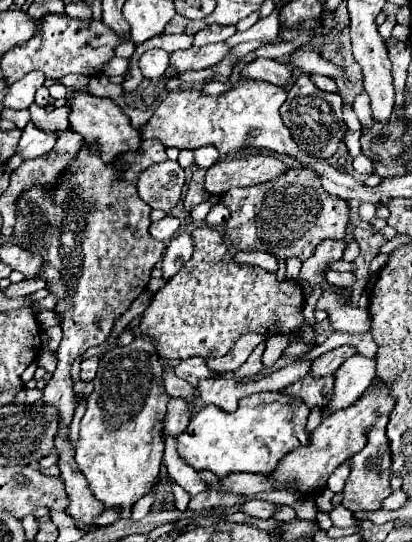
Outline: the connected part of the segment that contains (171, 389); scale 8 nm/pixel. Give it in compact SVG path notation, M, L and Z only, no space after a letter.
M166 367L162 375L164 375L166 393L168 393L170 397L184 397L184 399L188 399L188 401L196 401L196 391L194 391L194 387L192 387L188 381L176 377L172 367Z

